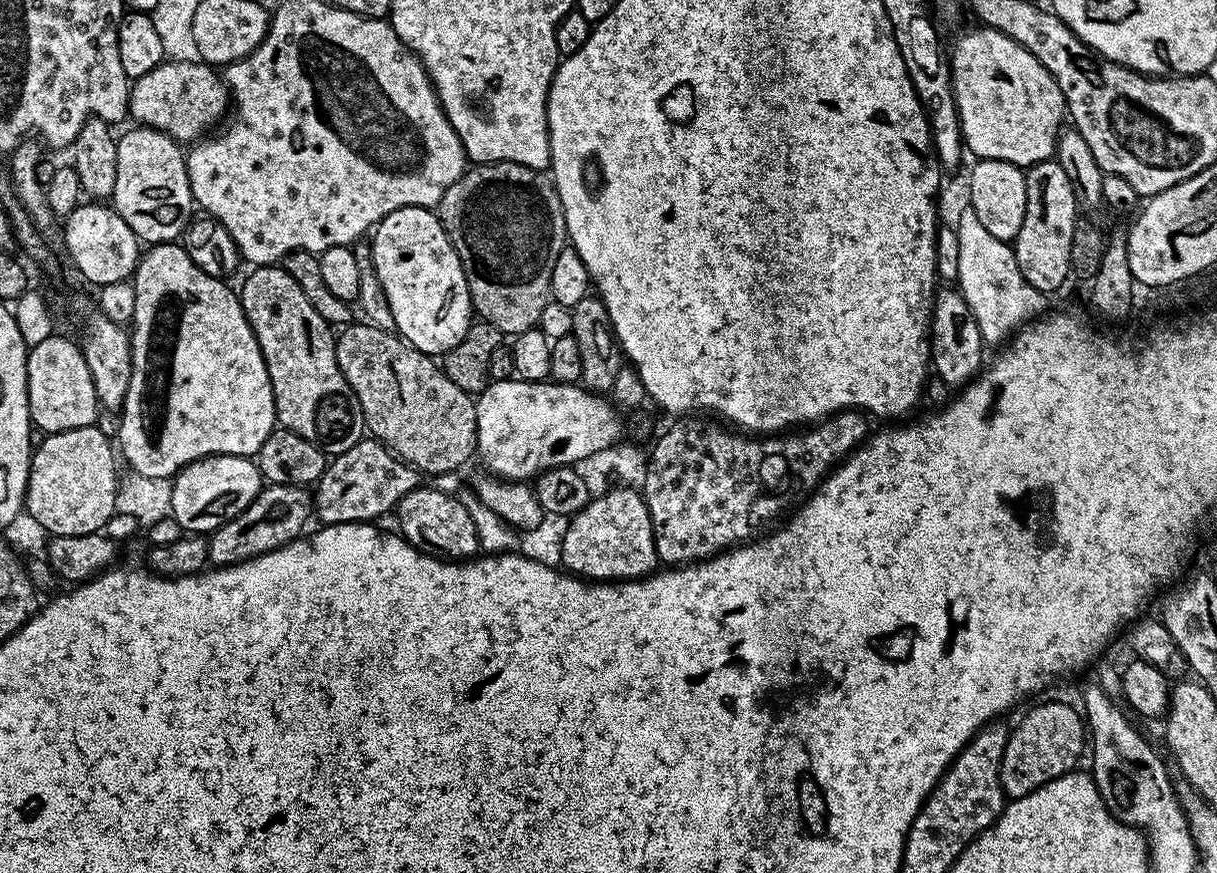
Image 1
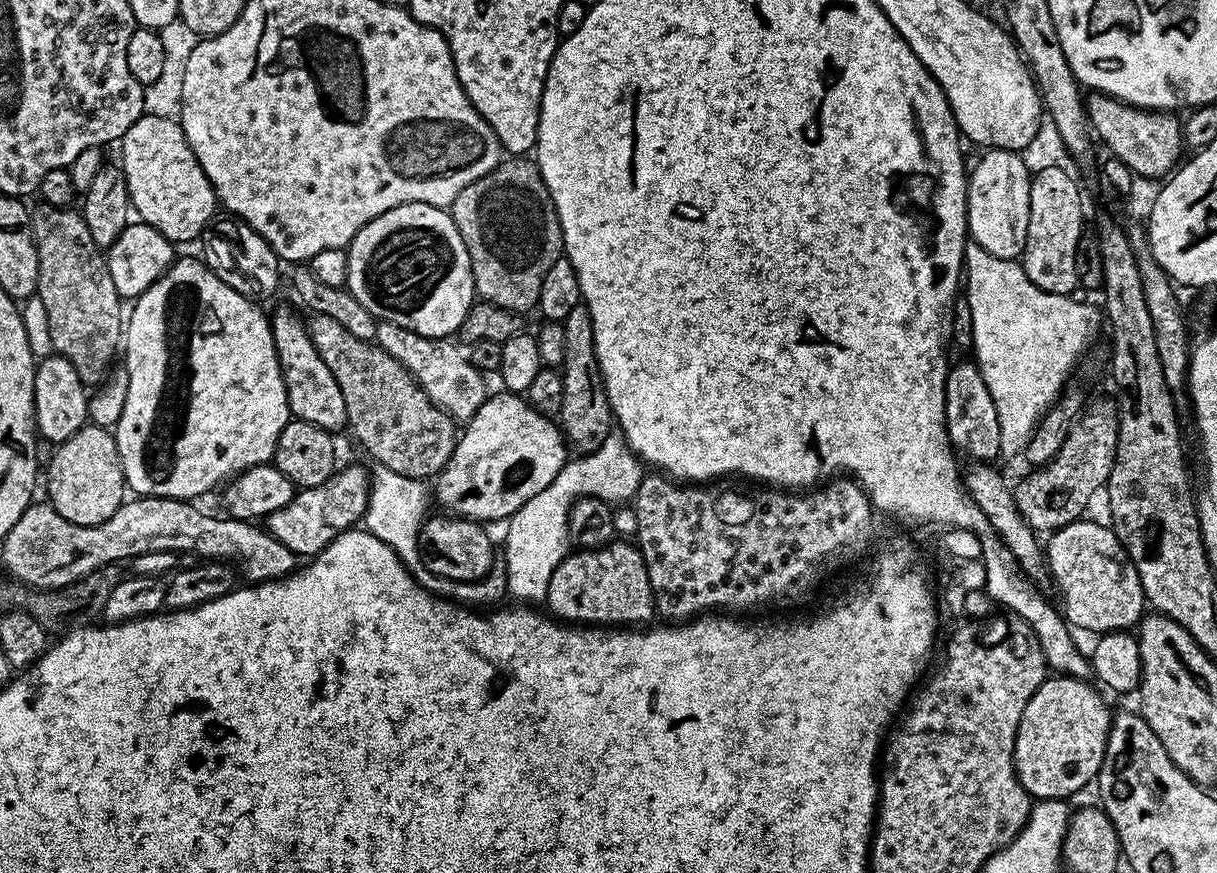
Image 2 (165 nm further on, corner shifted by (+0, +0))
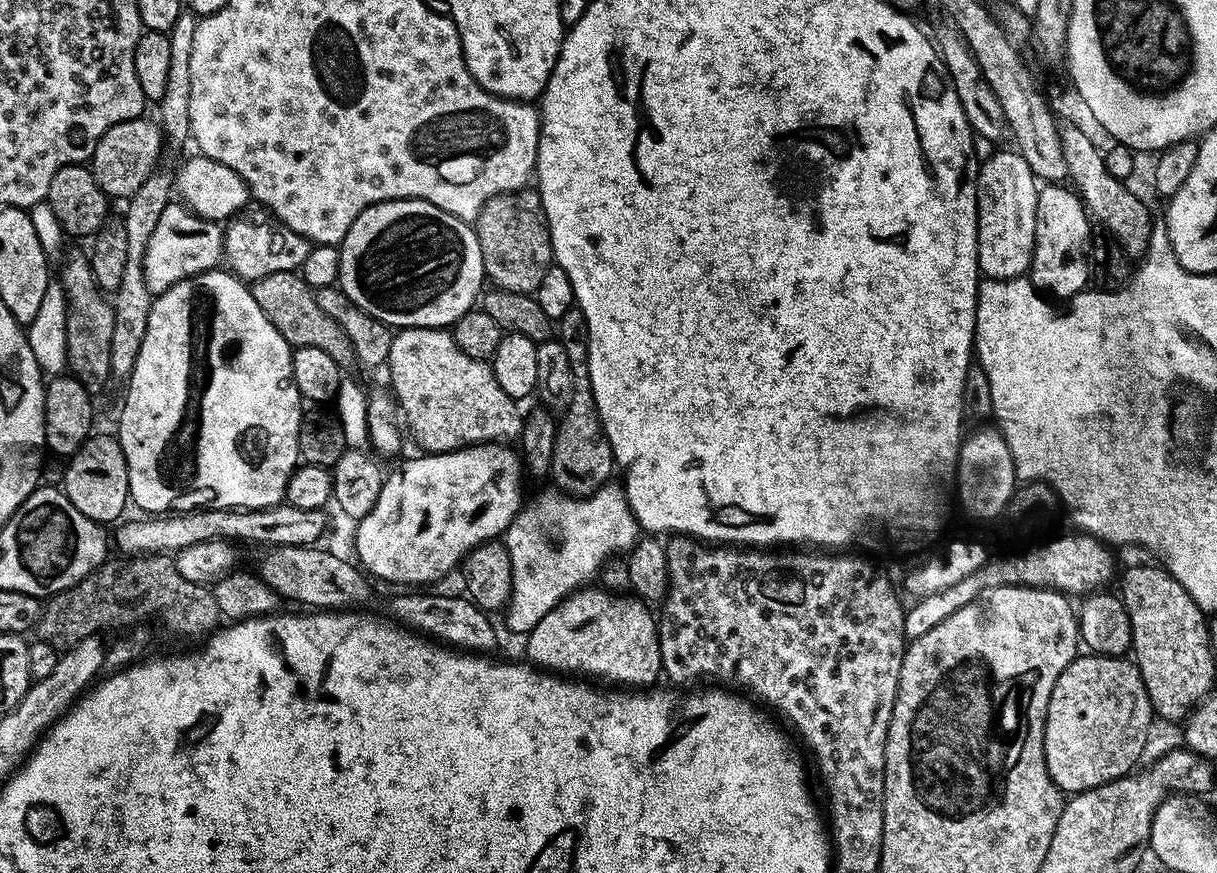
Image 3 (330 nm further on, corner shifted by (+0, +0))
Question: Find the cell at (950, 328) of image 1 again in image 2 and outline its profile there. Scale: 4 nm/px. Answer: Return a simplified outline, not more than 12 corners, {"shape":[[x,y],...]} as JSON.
{"shape":[[975,363],[946,378],[946,426],[969,461],[1000,456],[998,410]]}

